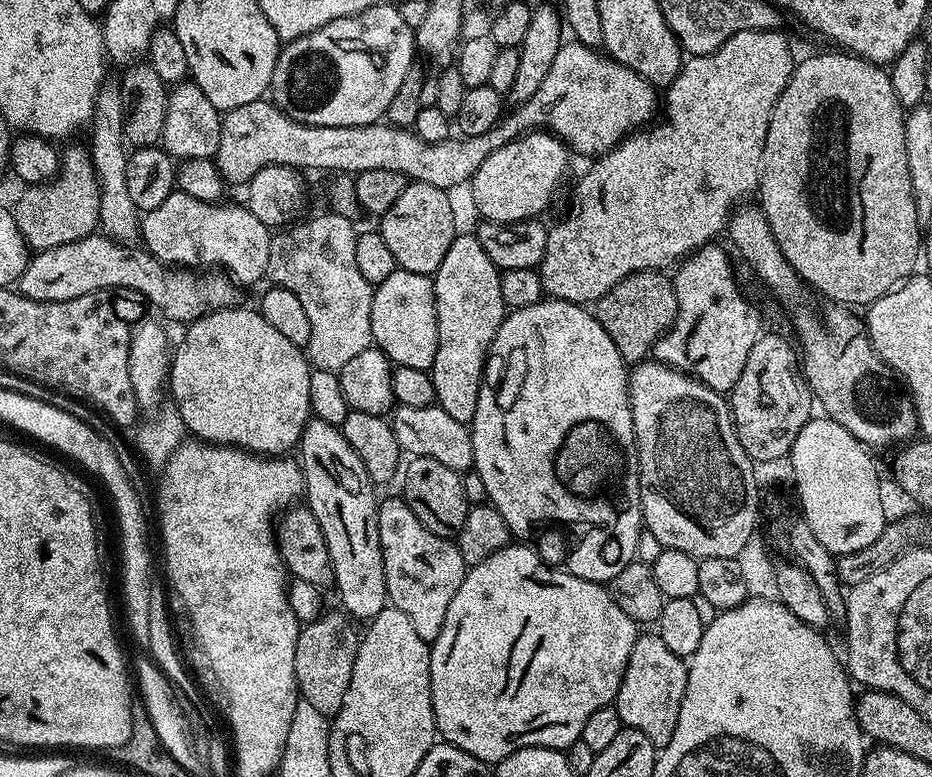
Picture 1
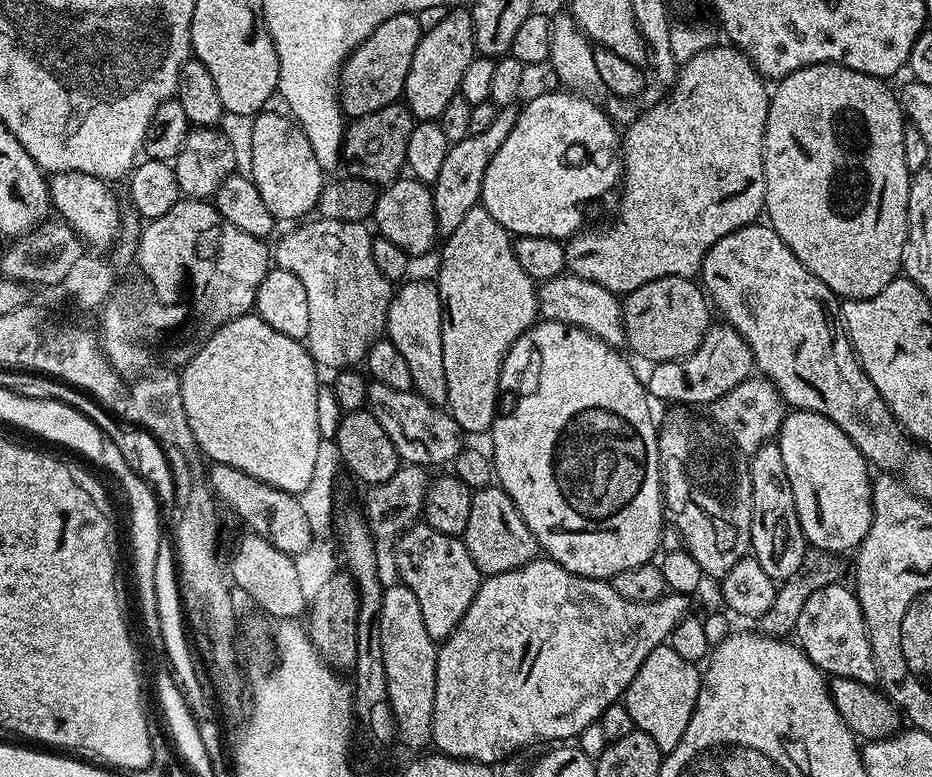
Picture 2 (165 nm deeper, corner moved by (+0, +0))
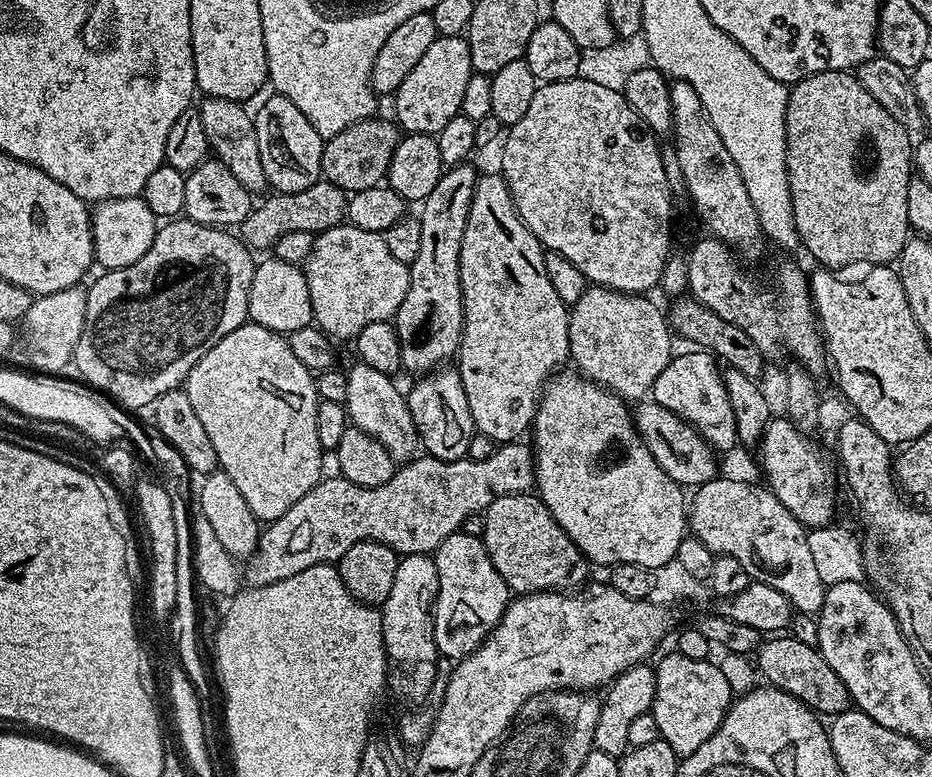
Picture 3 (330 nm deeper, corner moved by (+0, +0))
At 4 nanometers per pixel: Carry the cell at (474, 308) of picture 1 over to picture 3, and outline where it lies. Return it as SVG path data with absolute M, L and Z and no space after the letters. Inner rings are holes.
M481 175L477 179L474 198L470 202L470 218L466 218L466 234L462 234L460 289L464 303L464 329L460 339L458 367L477 433L499 446L519 441L523 437L520 435L523 432L525 435L531 429L544 385L569 363L570 308L562 302L562 298L558 298L546 274L544 245L521 222L503 175L495 175Z

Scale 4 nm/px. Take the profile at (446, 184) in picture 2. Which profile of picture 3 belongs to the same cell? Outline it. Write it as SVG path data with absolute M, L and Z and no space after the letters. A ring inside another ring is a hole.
M471 163L451 165L443 176L438 178L438 186L430 190L430 194L419 205L418 219L422 226L422 239L418 250L418 258L410 266L410 286L406 290L406 298L402 298L402 306L396 311L394 327L400 339L400 363L403 371L427 374L443 365L457 355L460 350L460 339L464 329L464 303L460 289L460 251L462 250L462 234L466 234L466 218L470 218L470 202L474 198L474 190L478 172L471 168Z

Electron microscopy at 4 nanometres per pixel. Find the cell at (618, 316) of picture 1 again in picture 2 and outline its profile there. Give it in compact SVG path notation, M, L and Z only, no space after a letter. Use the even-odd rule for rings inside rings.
M667 276L666 278L654 279L652 282L644 283L638 288L638 290L627 293L627 296L623 299L622 307L624 309L624 331L627 347L630 346L636 355L648 360L647 363L650 364L664 363L666 361L672 360L683 360L685 357L689 356L689 354L693 353L694 350L698 348L698 346L701 345L705 334L708 333L712 325L712 318L710 318L710 310L712 311L712 308L709 299L707 298L703 287L691 277Z

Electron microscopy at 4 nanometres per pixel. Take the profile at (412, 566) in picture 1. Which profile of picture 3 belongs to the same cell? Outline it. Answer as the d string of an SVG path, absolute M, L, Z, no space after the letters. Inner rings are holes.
M463 530L450 534L436 548L434 559L438 570L438 594L432 612L434 642L441 657L449 656L452 662L459 662L475 648L480 647L482 641L496 629L502 614L508 608L510 589L506 586L502 574L494 570L494 562L490 562L490 554L486 554L486 546L481 537L471 536Z

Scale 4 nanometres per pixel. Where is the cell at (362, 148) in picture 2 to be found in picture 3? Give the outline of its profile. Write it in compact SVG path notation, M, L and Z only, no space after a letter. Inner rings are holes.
M368 117L352 123L341 134L329 137L324 144L321 157L321 175L346 194L379 187L386 179L397 142L399 127L393 121Z

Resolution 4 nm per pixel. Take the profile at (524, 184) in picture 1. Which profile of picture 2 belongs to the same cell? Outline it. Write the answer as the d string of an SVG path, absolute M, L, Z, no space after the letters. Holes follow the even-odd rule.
M559 91L544 92L541 96L534 97L524 109L522 107L519 109L514 122L514 130L510 130L510 135L506 137L506 142L502 142L498 154L494 154L494 158L490 158L490 166L486 166L486 178L482 178L480 204L490 214L490 218L494 218L494 222L498 222L513 237L541 236L542 238L550 238L551 240L559 240L561 242L567 241L585 227L584 211L587 210L588 204L602 199L603 196L610 195L615 188L617 191L618 185L622 180L622 136L619 131L616 133L617 125L596 101L575 92Z

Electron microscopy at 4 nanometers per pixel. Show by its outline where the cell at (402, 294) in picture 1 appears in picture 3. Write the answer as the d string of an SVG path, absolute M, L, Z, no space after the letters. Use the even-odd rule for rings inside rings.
M441 366L417 380L420 381L412 389L407 389L406 399L423 451L439 460L465 459L470 450L470 438L478 433L470 414L470 402L466 402L466 390L462 386L459 367Z

